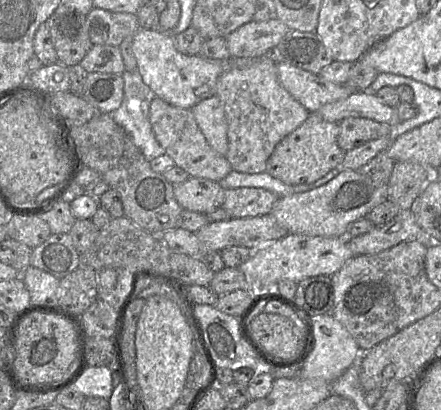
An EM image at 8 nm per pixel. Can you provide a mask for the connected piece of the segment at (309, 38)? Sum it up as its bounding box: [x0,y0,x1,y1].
[277,30,333,74]

